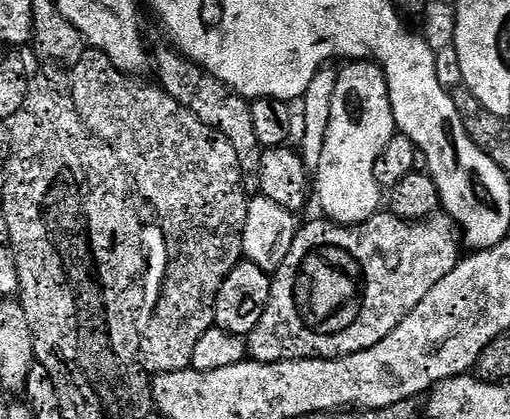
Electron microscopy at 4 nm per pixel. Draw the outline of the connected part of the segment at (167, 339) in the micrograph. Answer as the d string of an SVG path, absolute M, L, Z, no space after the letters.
M94 49L84 50L83 55L74 64L73 67L73 94L75 97L75 110L86 123L88 129L100 139L109 141L116 152L122 153L129 160L130 166L133 168L133 174L137 180L138 191L142 198L146 200L151 207L160 215L161 226L167 237L168 245L168 271L163 280L163 290L159 292L159 304L155 306L155 314L151 316L151 324L145 329L143 340L141 341L141 349L143 350L143 366L148 372L164 375L165 373L173 373L174 371L188 370L193 361L193 349L197 346L197 341L201 341L203 334L211 327L216 326L215 321L215 302L217 301L217 293L221 293L221 285L225 281L225 277L229 277L229 273L244 258L243 254L243 234L245 233L245 217L247 216L247 204L249 202L249 194L243 188L243 178L245 172L237 159L237 149L233 149L225 136L218 129L209 123L203 123L197 116L191 112L190 107L182 107L171 94L154 82L146 83L143 77L135 73L119 71L115 67L113 61L109 59L103 51Z

